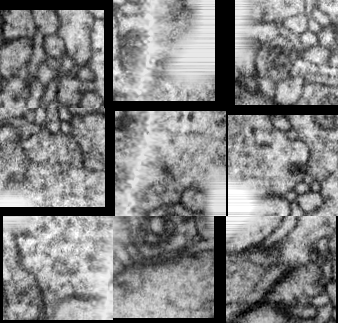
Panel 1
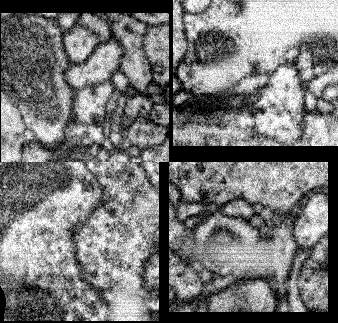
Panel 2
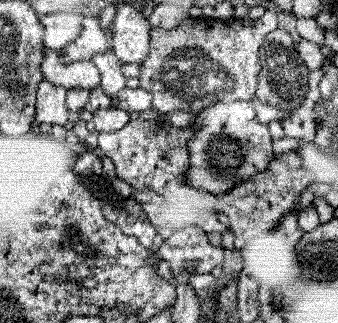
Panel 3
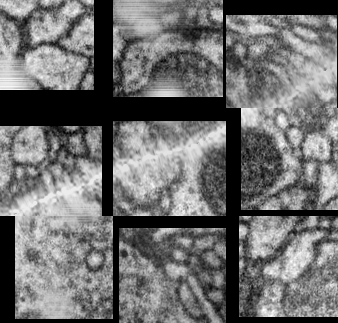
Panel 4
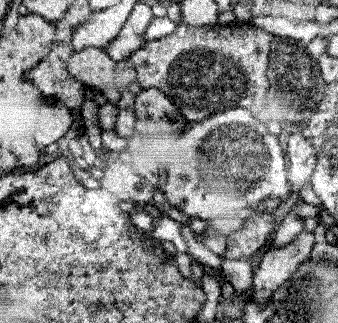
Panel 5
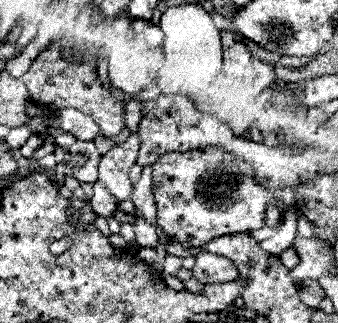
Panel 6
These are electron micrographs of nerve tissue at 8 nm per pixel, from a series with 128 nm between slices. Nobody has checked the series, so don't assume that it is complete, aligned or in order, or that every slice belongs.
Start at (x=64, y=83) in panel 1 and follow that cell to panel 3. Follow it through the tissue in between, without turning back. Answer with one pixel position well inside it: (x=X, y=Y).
(x=99, y=99)

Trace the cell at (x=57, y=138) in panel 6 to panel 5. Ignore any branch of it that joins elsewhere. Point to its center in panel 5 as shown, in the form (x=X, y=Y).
(x=0, y=77)

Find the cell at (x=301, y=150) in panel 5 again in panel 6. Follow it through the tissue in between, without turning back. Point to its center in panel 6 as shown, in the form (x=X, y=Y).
(x=316, y=259)

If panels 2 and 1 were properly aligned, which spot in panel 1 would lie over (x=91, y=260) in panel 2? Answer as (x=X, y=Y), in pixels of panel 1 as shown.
(x=41, y=247)

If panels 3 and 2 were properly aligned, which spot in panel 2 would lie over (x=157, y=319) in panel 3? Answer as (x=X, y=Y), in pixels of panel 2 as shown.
(x=196, y=307)

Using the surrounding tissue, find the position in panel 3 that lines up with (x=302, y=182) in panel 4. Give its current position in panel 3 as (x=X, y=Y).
(x=280, y=175)

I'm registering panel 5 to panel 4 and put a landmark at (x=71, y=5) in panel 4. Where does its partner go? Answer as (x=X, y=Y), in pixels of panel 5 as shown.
(x=103, y=8)

